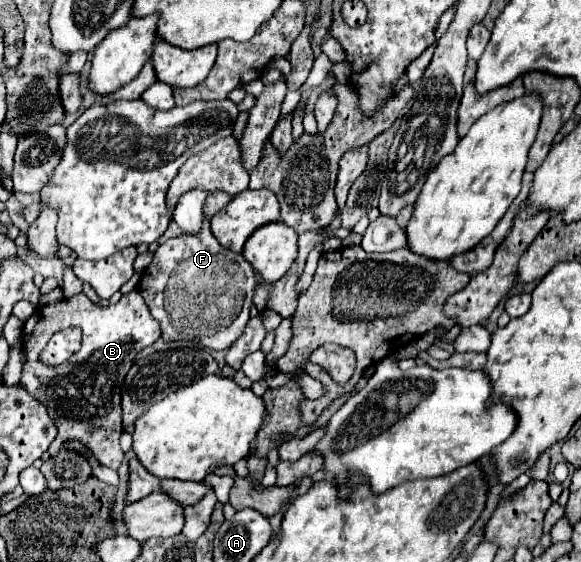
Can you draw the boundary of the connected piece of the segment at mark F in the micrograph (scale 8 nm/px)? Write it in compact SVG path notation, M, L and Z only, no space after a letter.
M208 222L198 236L180 234L160 244L138 286L150 314L162 324L162 338L166 342L194 340L214 350L228 348L244 334L256 288L250 264L242 254L220 246Z

